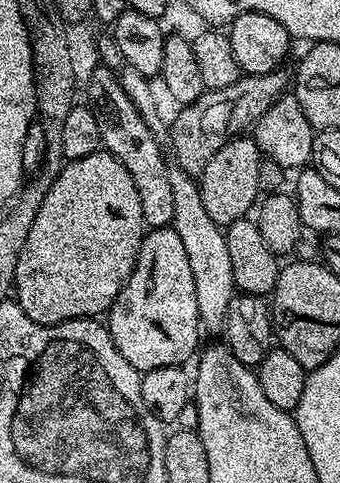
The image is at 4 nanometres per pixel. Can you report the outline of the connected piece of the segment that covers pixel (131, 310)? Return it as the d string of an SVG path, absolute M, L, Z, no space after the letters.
M172 226L154 227L141 240L135 269L107 312L107 326L119 353L123 353L123 357L127 357L127 361L131 361L131 365L135 365L135 369L142 373L160 367L185 365L189 358L194 358L198 350L197 338L203 335L203 326L199 305L196 304L195 280L187 259L187 249Z

